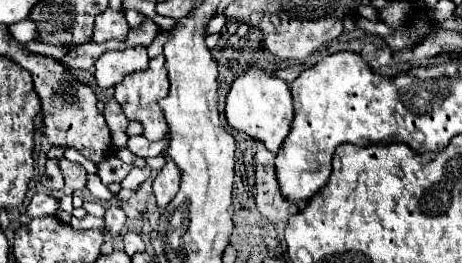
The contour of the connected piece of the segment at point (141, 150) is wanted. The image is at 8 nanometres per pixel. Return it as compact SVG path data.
M133 135L133 137L129 137L129 141L127 141L127 149L135 155L135 157L143 157L143 159L147 159L147 157L155 157L155 155L159 155L159 153L163 153L163 149L167 149L167 139L163 141L147 141L143 135Z

